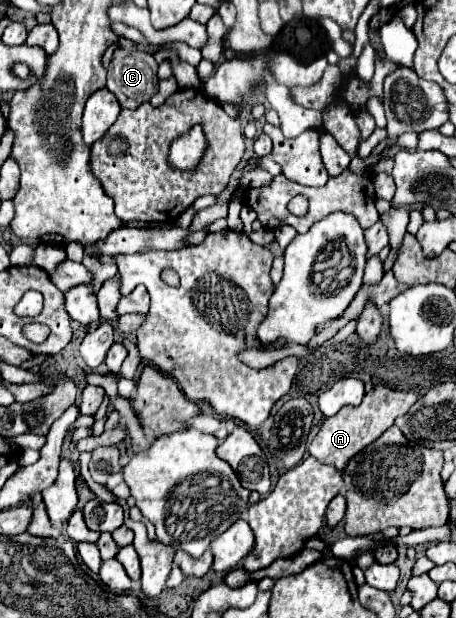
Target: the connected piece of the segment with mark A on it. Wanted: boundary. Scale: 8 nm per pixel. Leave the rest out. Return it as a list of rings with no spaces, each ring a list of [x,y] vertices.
[[[374,386],[370,392],[366,392],[364,400],[360,406],[344,406],[340,408],[338,414],[330,416],[324,420],[320,432],[314,436],[314,440],[308,446],[308,452],[324,462],[334,466],[340,474],[344,472],[344,468],[348,466],[348,462],[360,452],[364,450],[364,446],[372,444],[376,438],[380,438],[398,416],[404,416],[410,406],[418,400],[416,392],[402,392],[402,390],[392,390],[386,386]]]

